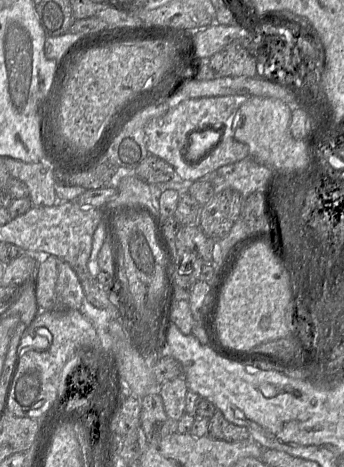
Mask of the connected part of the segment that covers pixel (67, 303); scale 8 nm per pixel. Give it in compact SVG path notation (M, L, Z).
M23 250L37 261L35 296L40 311L80 309L85 293L74 269L58 257L44 252Z

